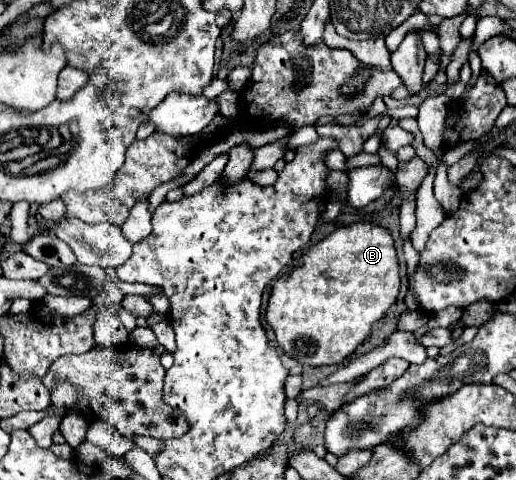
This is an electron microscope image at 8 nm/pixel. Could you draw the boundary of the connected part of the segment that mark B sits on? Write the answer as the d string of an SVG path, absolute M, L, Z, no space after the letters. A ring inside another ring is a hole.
M355 222L337 228L321 242L307 248L295 268L274 281L265 318L275 332L279 346L293 360L305 366L339 364L365 340L373 320L379 320L397 300L399 284L399 264L391 234L377 224Z

